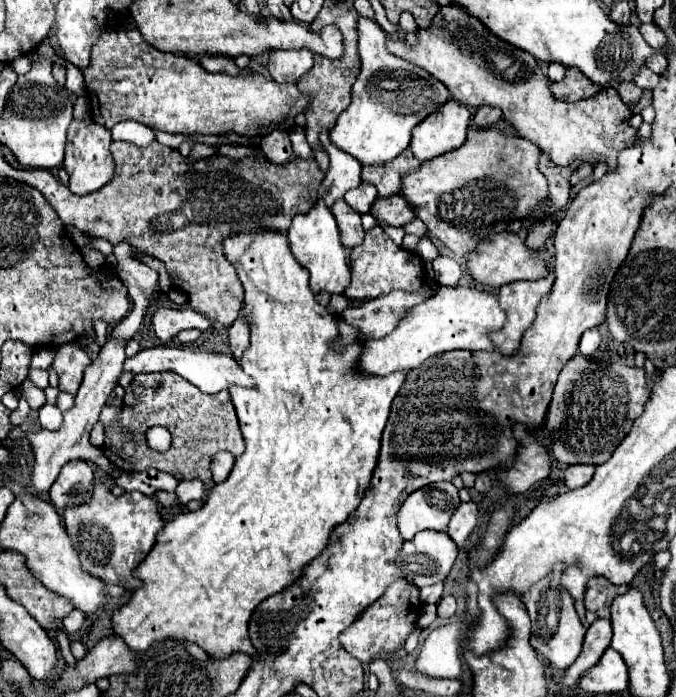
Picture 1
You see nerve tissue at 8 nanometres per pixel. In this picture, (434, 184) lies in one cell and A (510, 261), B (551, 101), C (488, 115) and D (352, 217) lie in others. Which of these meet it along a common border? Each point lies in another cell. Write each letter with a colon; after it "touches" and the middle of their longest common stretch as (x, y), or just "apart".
A: touches (483, 239)
B: touches (531, 142)
C: touches (482, 128)
D: apart

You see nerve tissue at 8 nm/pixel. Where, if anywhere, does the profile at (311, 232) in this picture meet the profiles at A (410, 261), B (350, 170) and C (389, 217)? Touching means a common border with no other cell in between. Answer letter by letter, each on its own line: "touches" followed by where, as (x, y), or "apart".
A: touches (349, 271)
B: touches (324, 201)
C: apart

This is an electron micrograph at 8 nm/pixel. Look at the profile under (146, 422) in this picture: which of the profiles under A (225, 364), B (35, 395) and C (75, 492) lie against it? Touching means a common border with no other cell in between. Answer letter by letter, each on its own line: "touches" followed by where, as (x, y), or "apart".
A: touches (185, 379)
B: apart
C: apart

